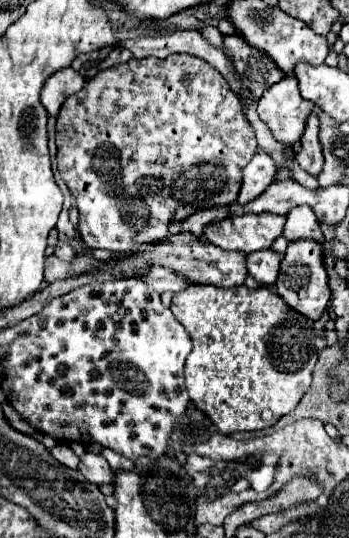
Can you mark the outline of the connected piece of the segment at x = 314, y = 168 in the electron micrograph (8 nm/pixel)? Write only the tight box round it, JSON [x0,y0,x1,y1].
[297,114,323,176]

